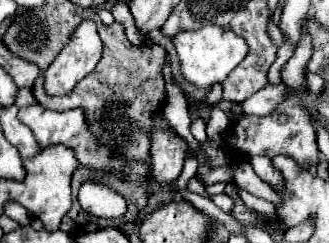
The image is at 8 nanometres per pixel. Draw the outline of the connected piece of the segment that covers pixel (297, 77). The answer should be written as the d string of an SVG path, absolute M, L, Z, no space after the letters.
M303 30L295 54L289 58L289 62L287 62L287 64L283 66L283 70L281 70L283 82L287 82L291 88L303 86L303 84L305 84L305 68L307 68L309 56L311 56L311 38L309 38L307 32Z

